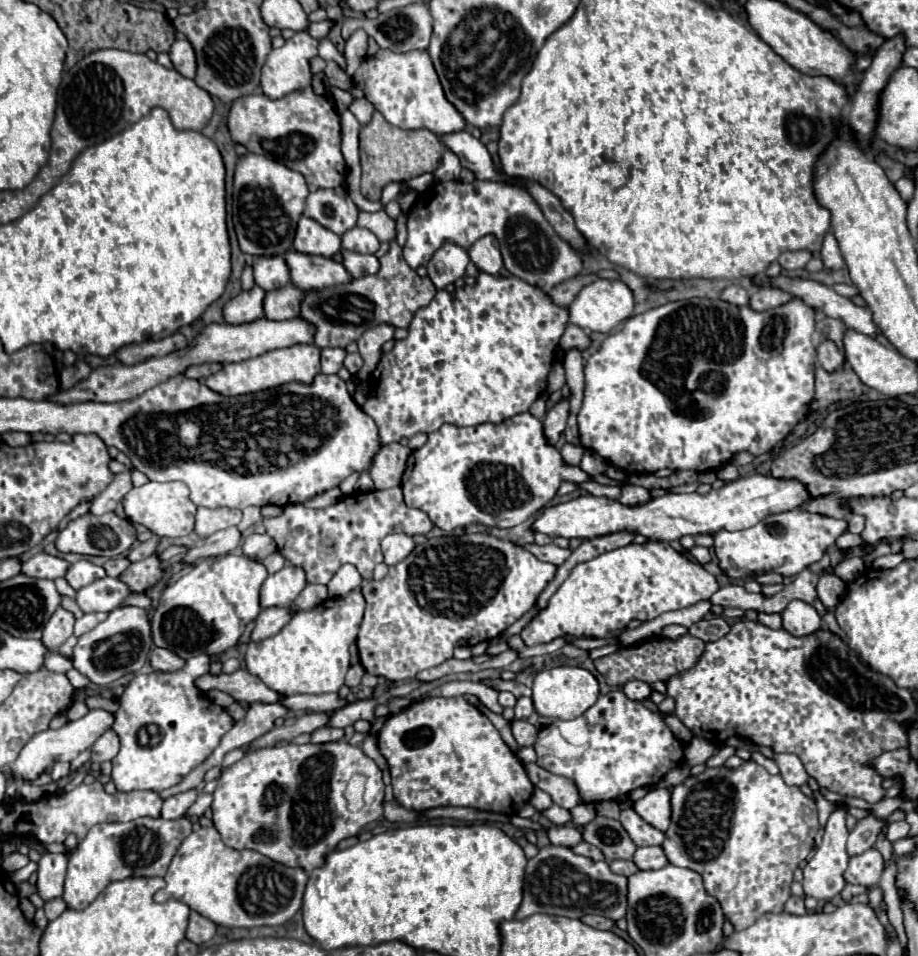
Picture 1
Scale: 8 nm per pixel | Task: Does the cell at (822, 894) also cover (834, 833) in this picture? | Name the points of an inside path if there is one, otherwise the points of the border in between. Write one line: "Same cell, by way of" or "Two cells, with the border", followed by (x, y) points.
Same cell, by way of (826, 871)

